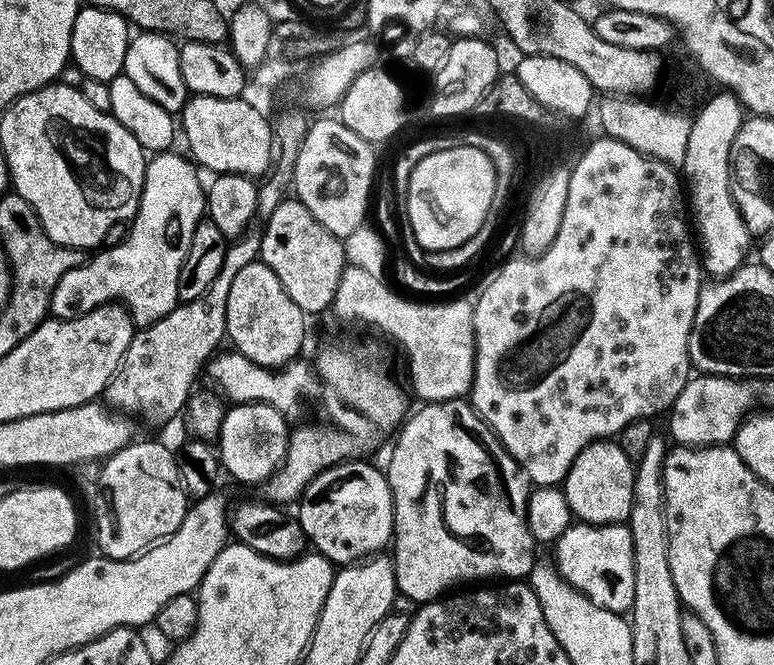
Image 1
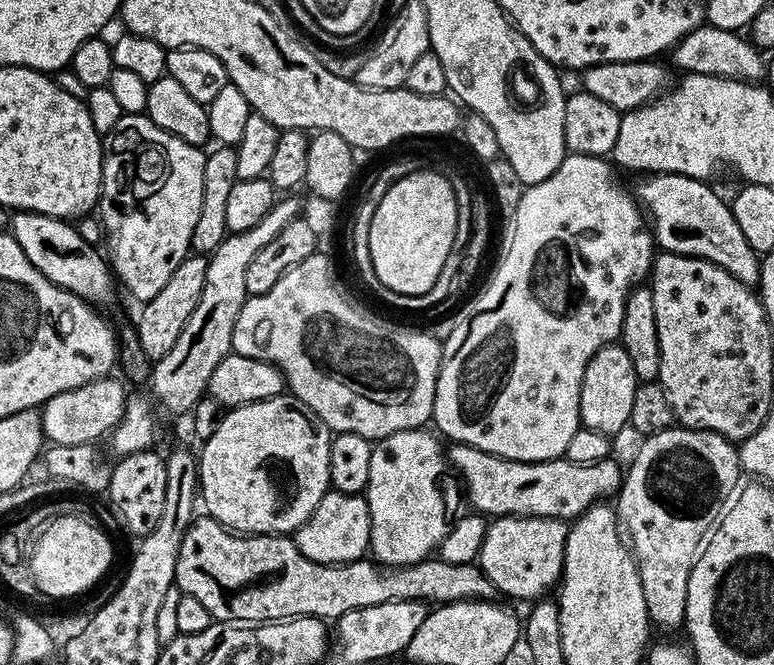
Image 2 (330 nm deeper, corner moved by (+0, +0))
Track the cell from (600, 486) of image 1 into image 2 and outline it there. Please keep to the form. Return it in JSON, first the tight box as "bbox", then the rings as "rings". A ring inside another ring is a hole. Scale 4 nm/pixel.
{"bbox":[580,342,638,438],"rings":[[[613,342],[590,358],[586,366],[586,374],[582,378],[580,391],[580,423],[585,429],[612,438],[615,432],[629,427],[631,411],[634,405],[635,390],[638,377],[634,370],[634,362],[630,362],[630,354],[626,354],[623,344]]]}

